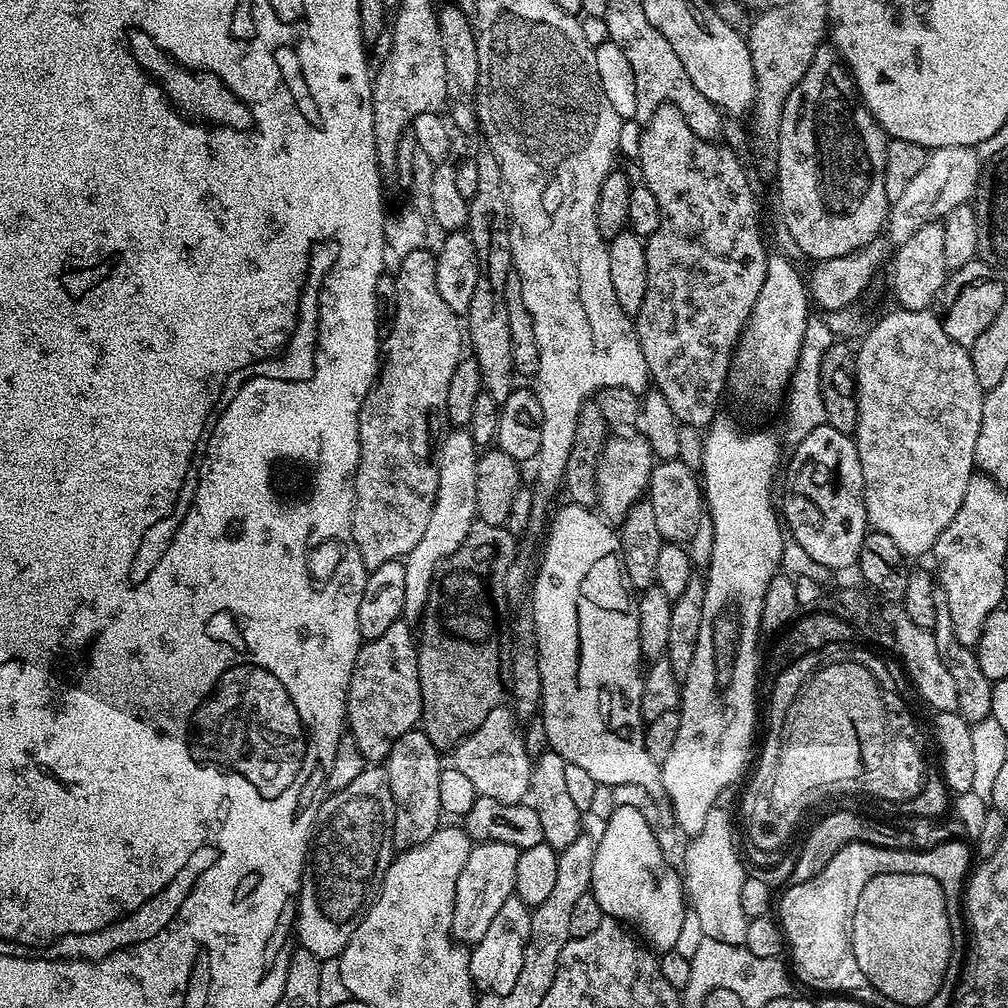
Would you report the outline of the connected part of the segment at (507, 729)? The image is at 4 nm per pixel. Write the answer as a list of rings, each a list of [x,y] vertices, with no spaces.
[[[501,706],[490,710],[486,722],[460,741],[451,756],[454,767],[470,778],[477,796],[511,804],[519,804],[527,797],[533,757],[526,750],[521,725],[511,707]]]

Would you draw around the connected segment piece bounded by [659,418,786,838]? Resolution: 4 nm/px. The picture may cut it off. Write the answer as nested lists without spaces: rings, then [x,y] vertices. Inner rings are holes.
[[[723,418],[713,420],[704,436],[702,491],[706,501],[706,516],[712,521],[712,557],[706,565],[698,646],[694,646],[694,658],[688,663],[688,670],[682,676],[678,739],[670,749],[670,754],[659,765],[660,784],[668,795],[672,816],[676,819],[677,826],[685,832],[681,833],[688,838],[696,836],[698,830],[702,830],[706,814],[717,807],[716,799],[740,775],[745,775],[754,756],[752,735],[756,732],[756,667],[762,664],[760,632],[762,633],[763,625],[763,604],[767,588],[778,575],[784,559],[786,539],[786,532],[778,515],[777,501],[776,504],[772,501],[772,479],[780,464],[780,446],[782,447],[781,441],[776,441],[772,432],[743,432],[734,421]]]

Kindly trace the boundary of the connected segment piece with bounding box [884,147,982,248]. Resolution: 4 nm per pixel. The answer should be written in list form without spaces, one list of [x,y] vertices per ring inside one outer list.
[[[940,147],[933,149],[922,166],[922,171],[906,186],[905,193],[898,198],[898,202],[889,205],[888,217],[885,220],[885,237],[888,236],[891,247],[905,245],[921,229],[922,225],[941,221],[950,210],[956,206],[969,203],[976,193],[980,182],[982,159],[976,150],[970,147]]]

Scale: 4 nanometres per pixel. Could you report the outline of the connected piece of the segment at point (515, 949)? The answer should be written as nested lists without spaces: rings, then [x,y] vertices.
[[[516,895],[506,898],[498,914],[494,914],[494,922],[490,922],[490,930],[482,934],[477,944],[470,948],[470,974],[472,983],[481,993],[489,996],[510,994],[514,990],[514,982],[518,982],[518,974],[522,974],[522,958],[526,954],[528,939],[532,936],[533,909],[522,903]]]

